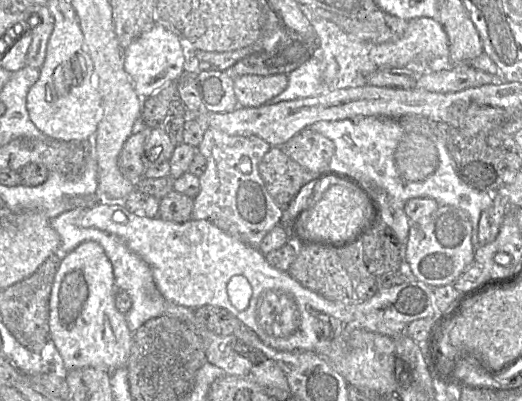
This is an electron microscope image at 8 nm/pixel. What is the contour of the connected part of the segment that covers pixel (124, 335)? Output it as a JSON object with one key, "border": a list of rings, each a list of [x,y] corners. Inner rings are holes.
{"border":[[[85,241],[73,251],[64,254],[49,297],[50,338],[57,351],[61,372],[84,367],[97,367],[109,371],[126,367],[133,333],[127,326],[125,314],[115,305],[117,291],[112,264],[99,243]]]}

